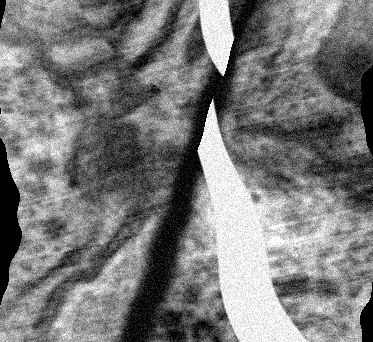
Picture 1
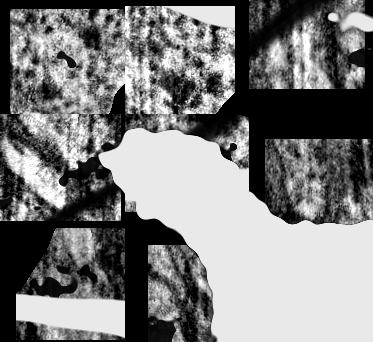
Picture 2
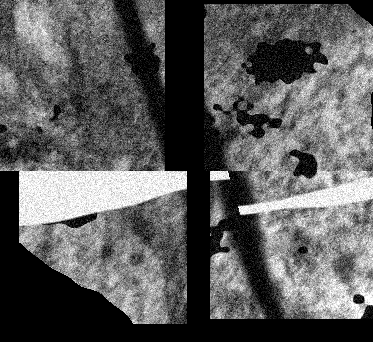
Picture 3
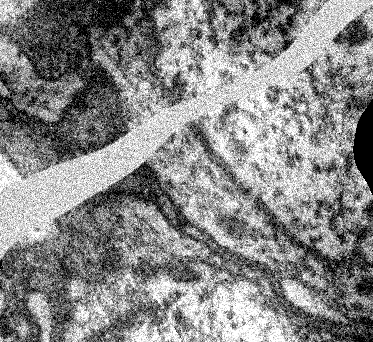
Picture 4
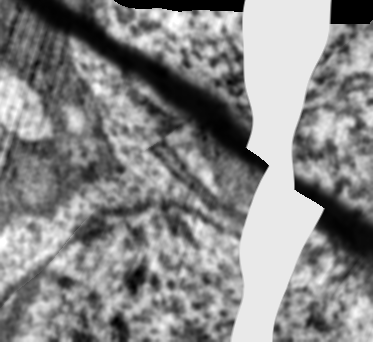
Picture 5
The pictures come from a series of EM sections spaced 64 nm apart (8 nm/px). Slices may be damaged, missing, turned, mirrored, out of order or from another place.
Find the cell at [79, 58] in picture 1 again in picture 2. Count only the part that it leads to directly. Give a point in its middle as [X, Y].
[11, 213]

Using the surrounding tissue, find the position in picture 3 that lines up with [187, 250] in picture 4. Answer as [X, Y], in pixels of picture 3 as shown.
[167, 203]

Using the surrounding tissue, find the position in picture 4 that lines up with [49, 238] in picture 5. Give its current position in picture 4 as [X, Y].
[108, 283]

